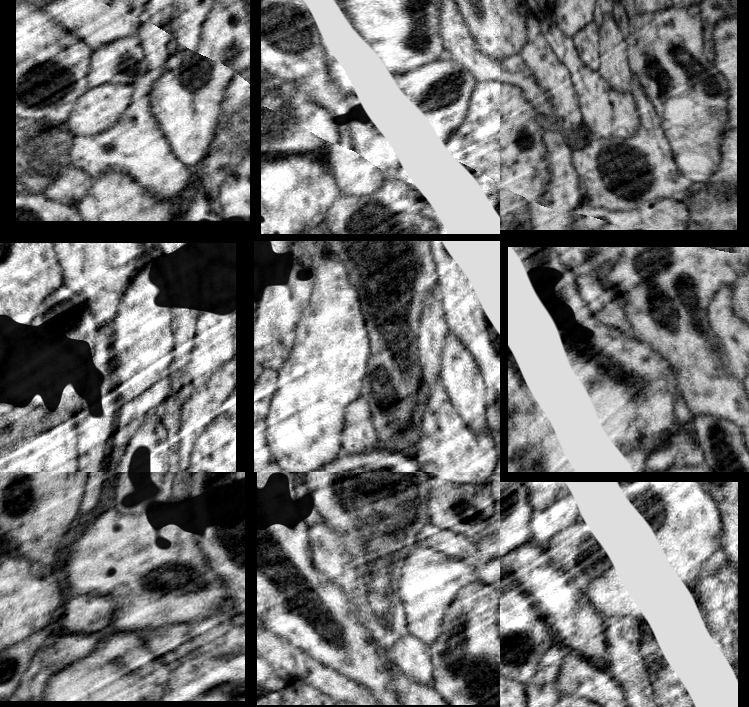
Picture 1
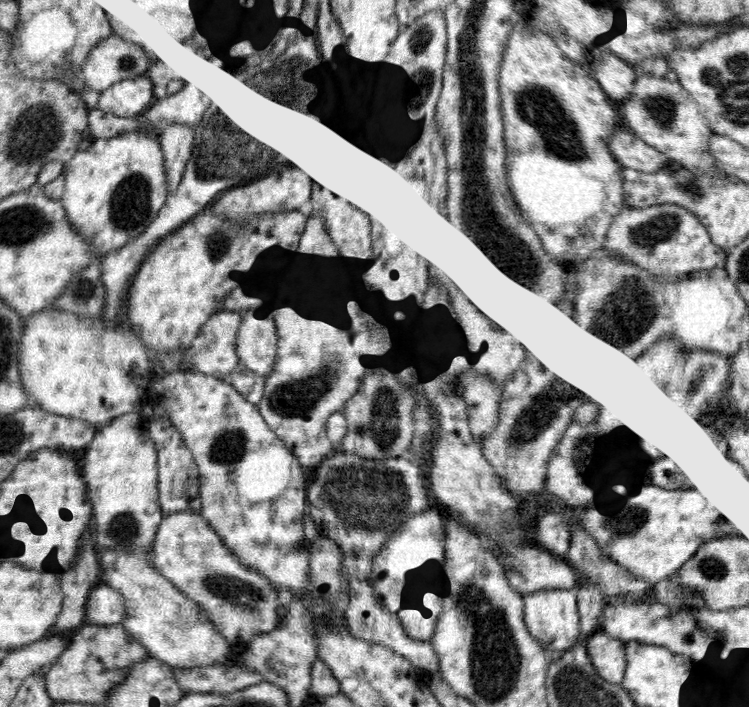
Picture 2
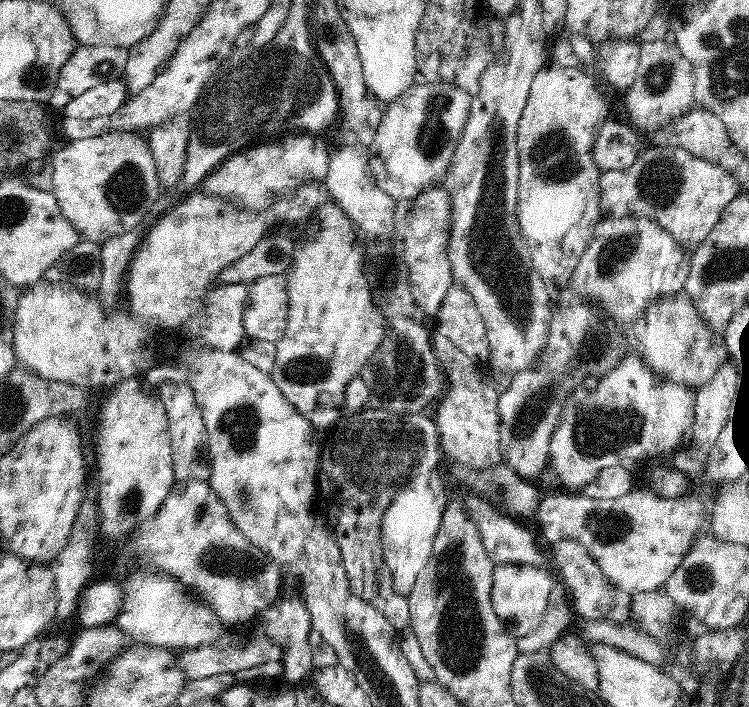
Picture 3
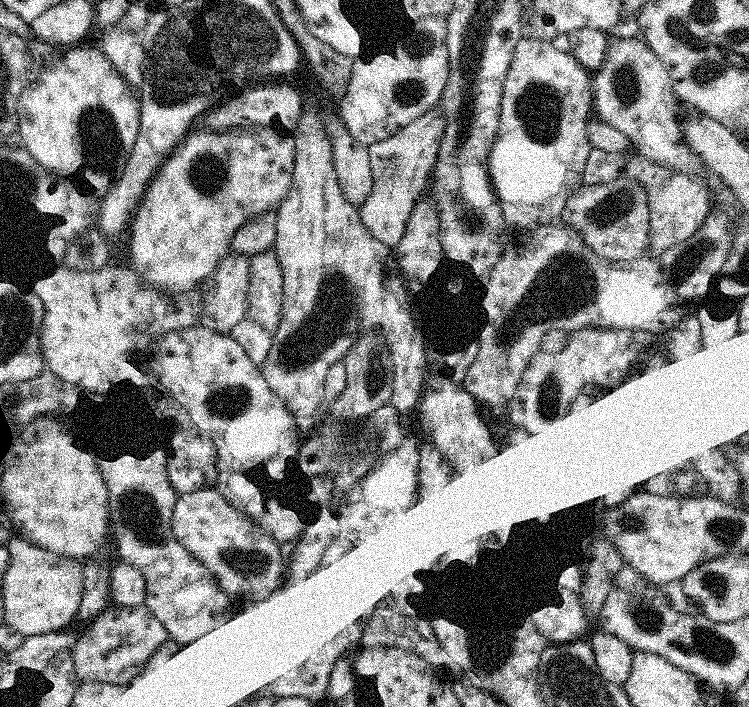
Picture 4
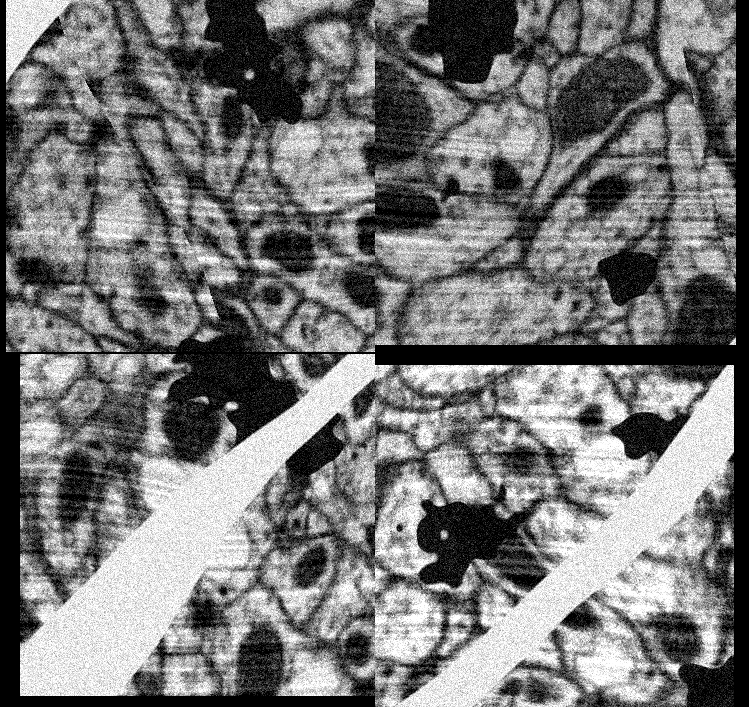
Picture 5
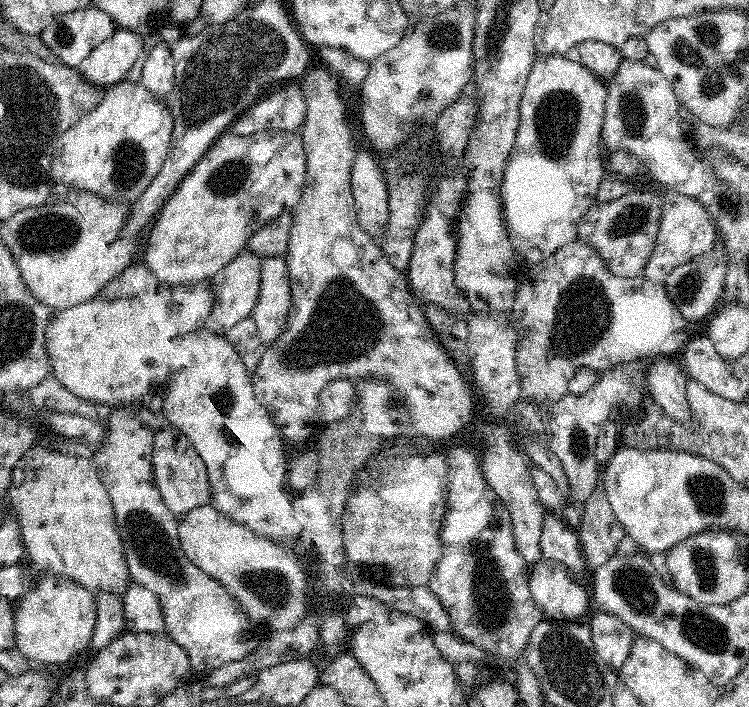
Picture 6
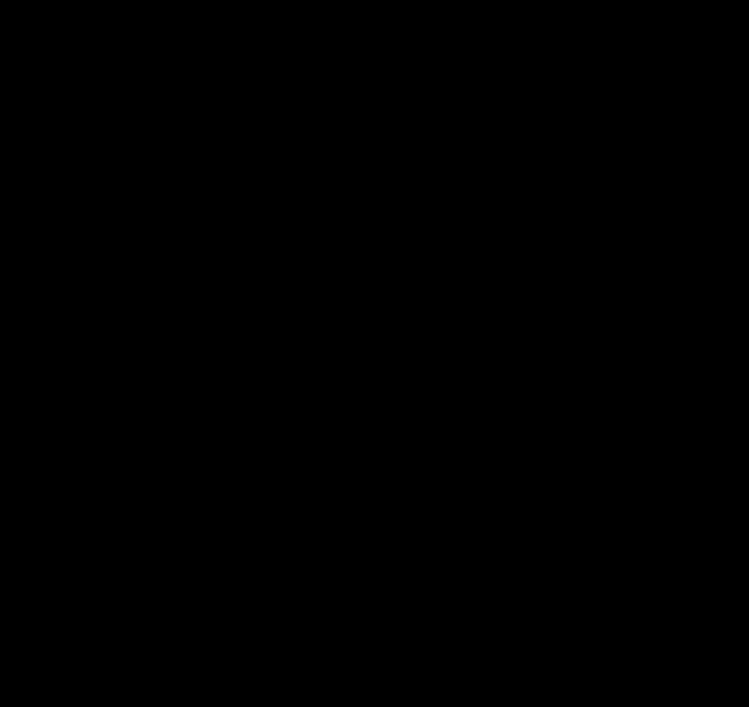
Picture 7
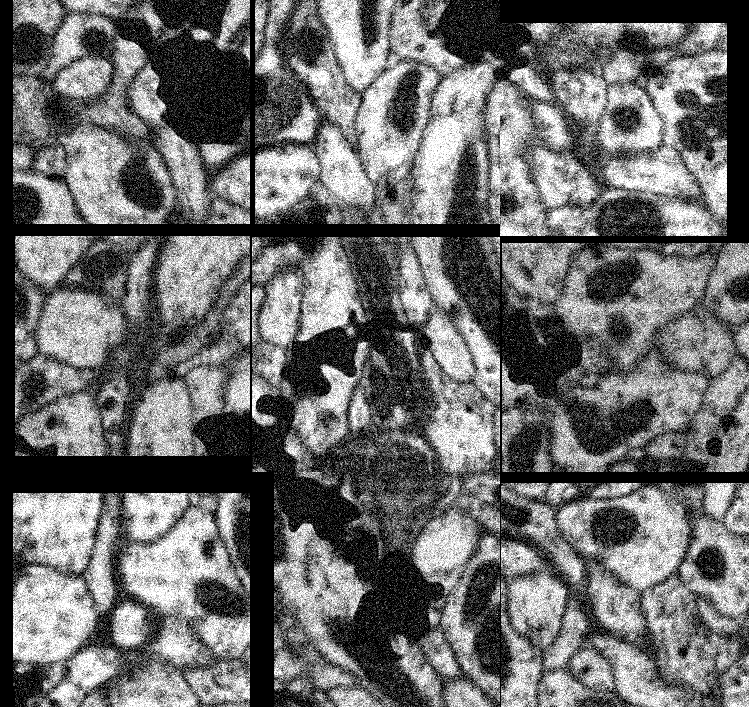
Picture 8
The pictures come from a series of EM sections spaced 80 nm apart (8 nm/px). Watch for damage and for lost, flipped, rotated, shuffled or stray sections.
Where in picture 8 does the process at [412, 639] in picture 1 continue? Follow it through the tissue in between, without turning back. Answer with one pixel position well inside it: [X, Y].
[438, 653]

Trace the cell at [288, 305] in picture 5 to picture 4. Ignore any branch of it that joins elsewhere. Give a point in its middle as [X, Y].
[613, 656]

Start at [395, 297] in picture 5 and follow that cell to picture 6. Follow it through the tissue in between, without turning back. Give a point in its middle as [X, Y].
[13, 358]

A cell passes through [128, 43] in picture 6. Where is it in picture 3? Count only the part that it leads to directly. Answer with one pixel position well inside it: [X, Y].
[103, 101]

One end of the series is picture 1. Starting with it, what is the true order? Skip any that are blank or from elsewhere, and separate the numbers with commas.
1, 8, 3, 2, 4, 6, 5

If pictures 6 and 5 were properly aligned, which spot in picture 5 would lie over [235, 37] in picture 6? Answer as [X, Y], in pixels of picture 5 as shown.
[606, 72]

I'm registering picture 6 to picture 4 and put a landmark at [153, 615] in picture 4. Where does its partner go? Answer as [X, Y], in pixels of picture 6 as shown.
[169, 643]

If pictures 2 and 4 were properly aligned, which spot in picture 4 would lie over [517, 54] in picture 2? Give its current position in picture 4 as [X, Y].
[516, 66]

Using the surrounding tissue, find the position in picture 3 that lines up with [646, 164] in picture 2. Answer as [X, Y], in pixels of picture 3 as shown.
[630, 158]

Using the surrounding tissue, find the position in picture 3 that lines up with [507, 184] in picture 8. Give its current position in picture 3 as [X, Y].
[559, 160]

